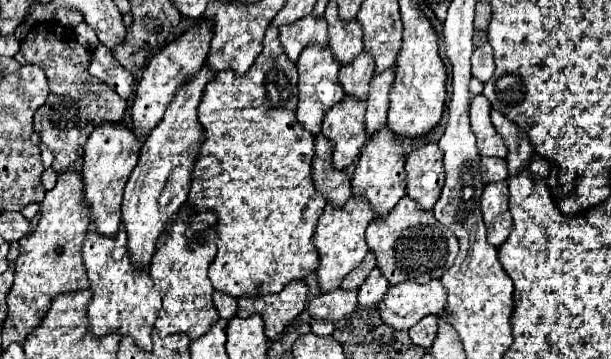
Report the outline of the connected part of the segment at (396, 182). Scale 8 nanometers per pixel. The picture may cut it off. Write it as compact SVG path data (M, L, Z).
M387 128L379 130L377 134L373 134L367 140L367 144L365 144L357 164L355 164L351 190L353 190L353 194L363 196L371 204L377 220L387 218L391 208L405 196L405 170L403 170L403 164L405 164L403 146L401 146L399 138Z

